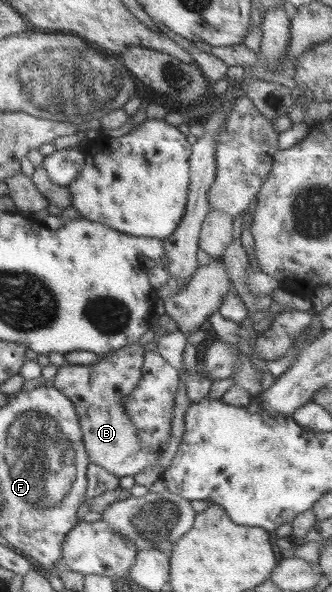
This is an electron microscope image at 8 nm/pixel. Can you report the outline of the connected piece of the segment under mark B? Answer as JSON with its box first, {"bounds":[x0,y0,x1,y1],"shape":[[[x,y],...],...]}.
{"bounds":[53,342,163,478],"shape":[[[138,342],[126,345],[102,356],[92,365],[65,363],[53,379],[54,387],[72,401],[79,415],[89,461],[119,478],[134,477],[141,471],[155,467],[163,452],[162,449],[149,449],[143,445],[136,426],[125,414],[124,401],[142,381],[145,346]]]}

